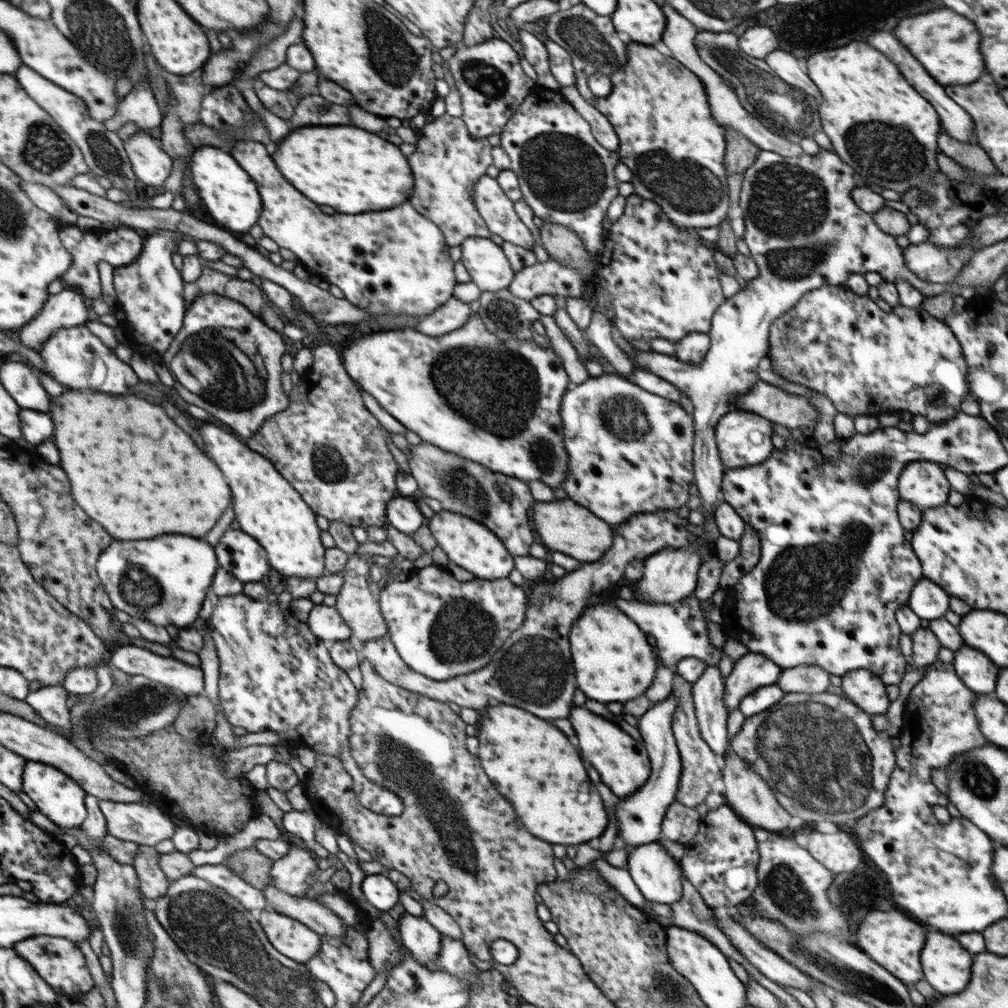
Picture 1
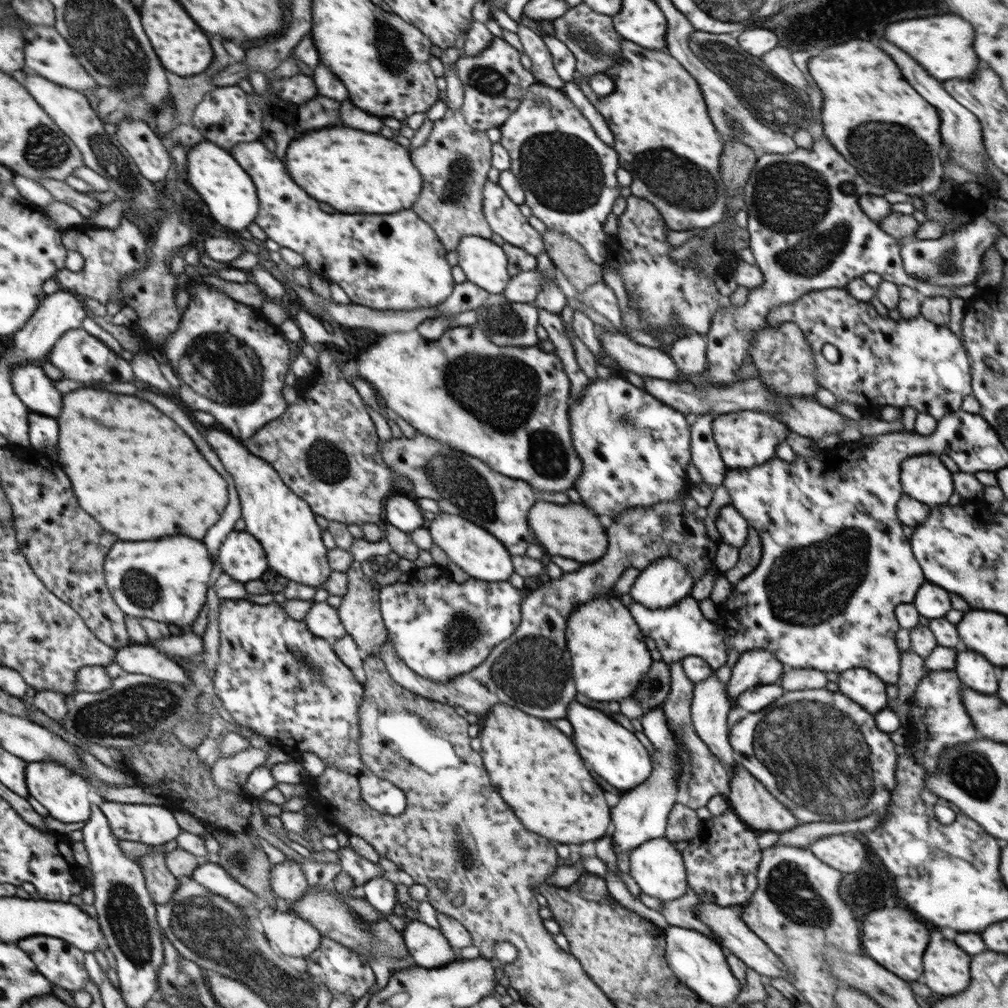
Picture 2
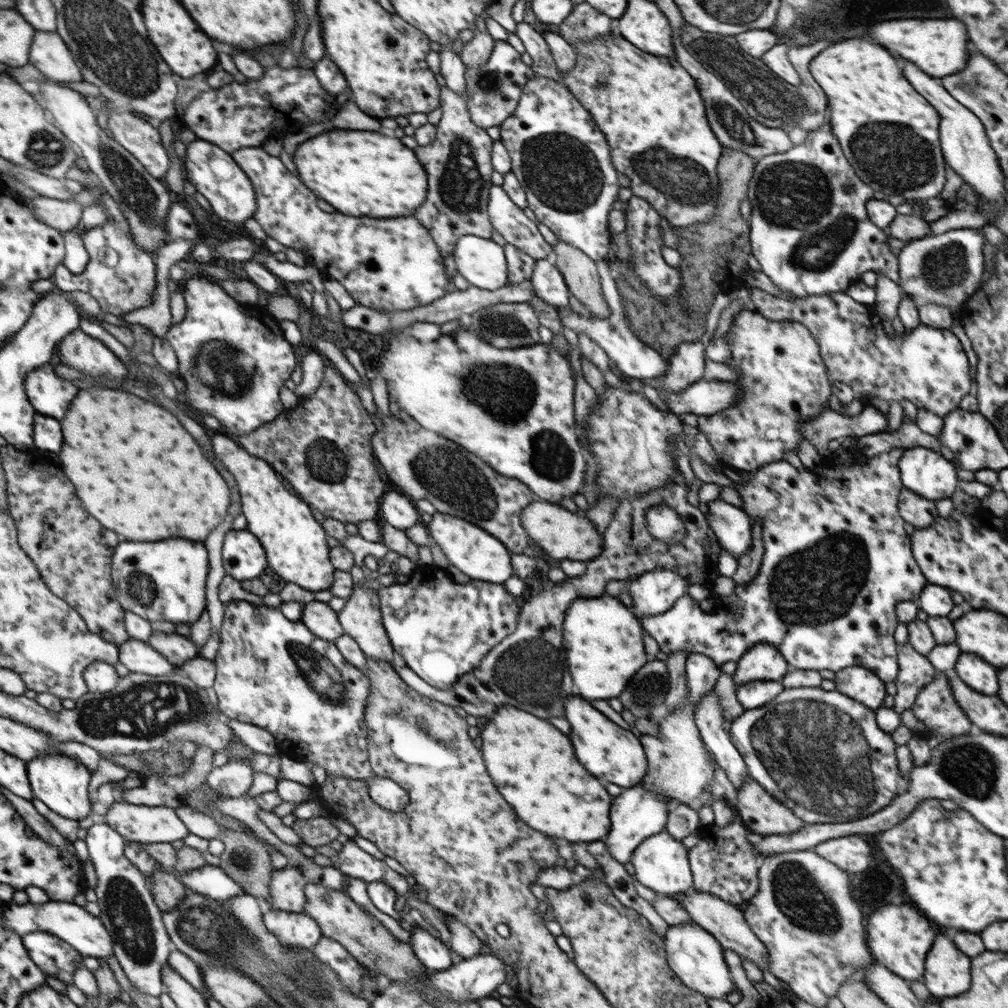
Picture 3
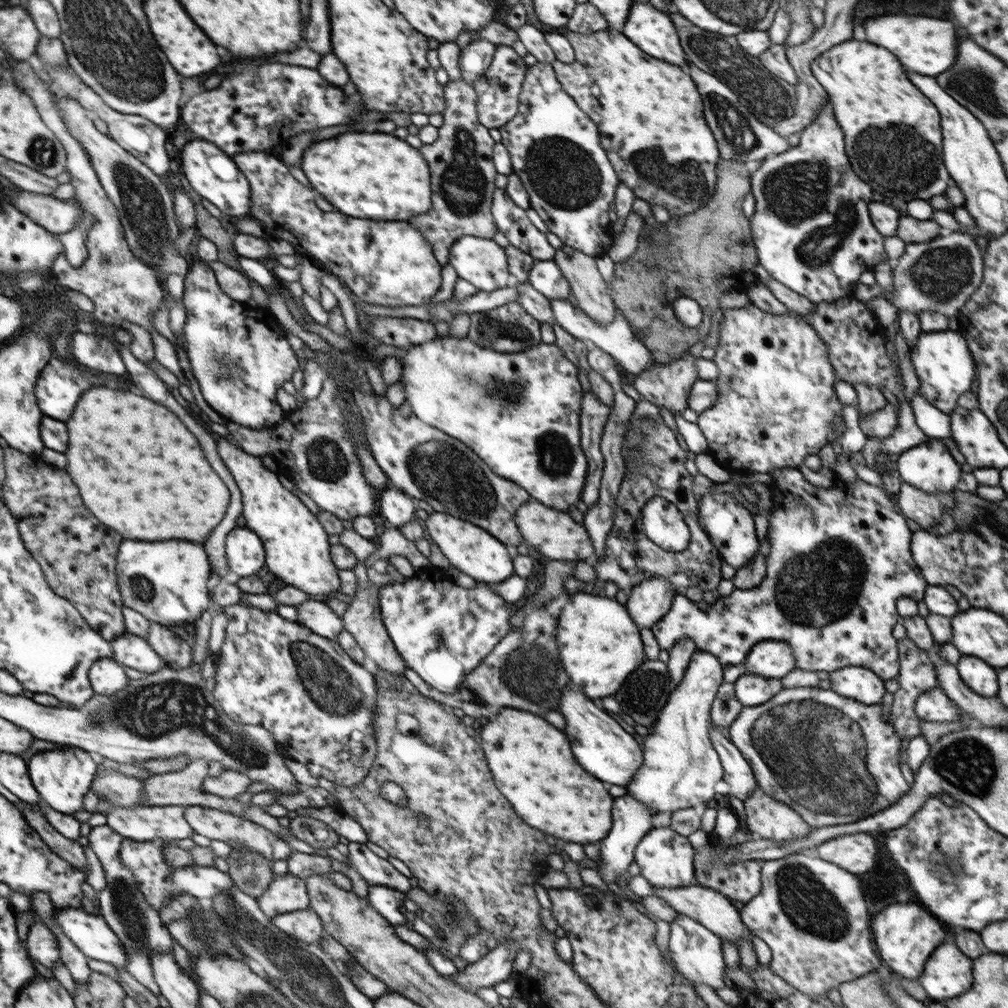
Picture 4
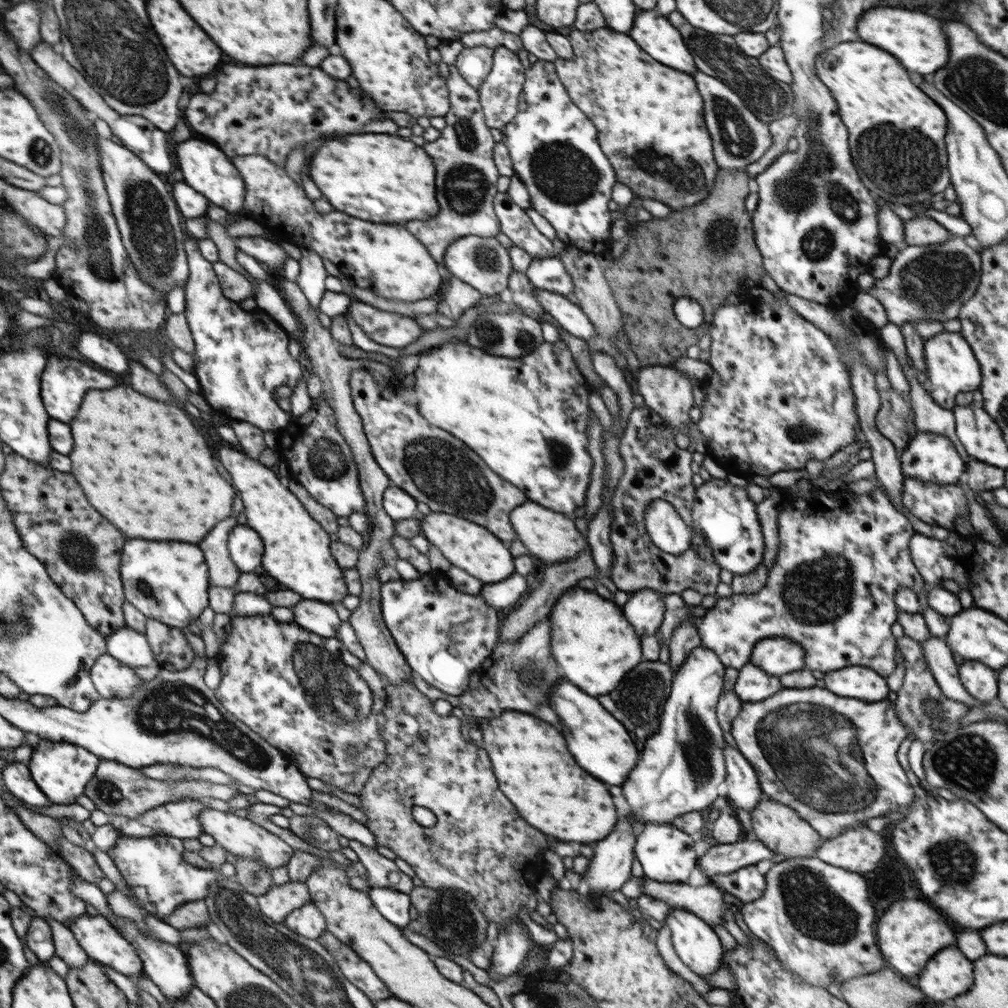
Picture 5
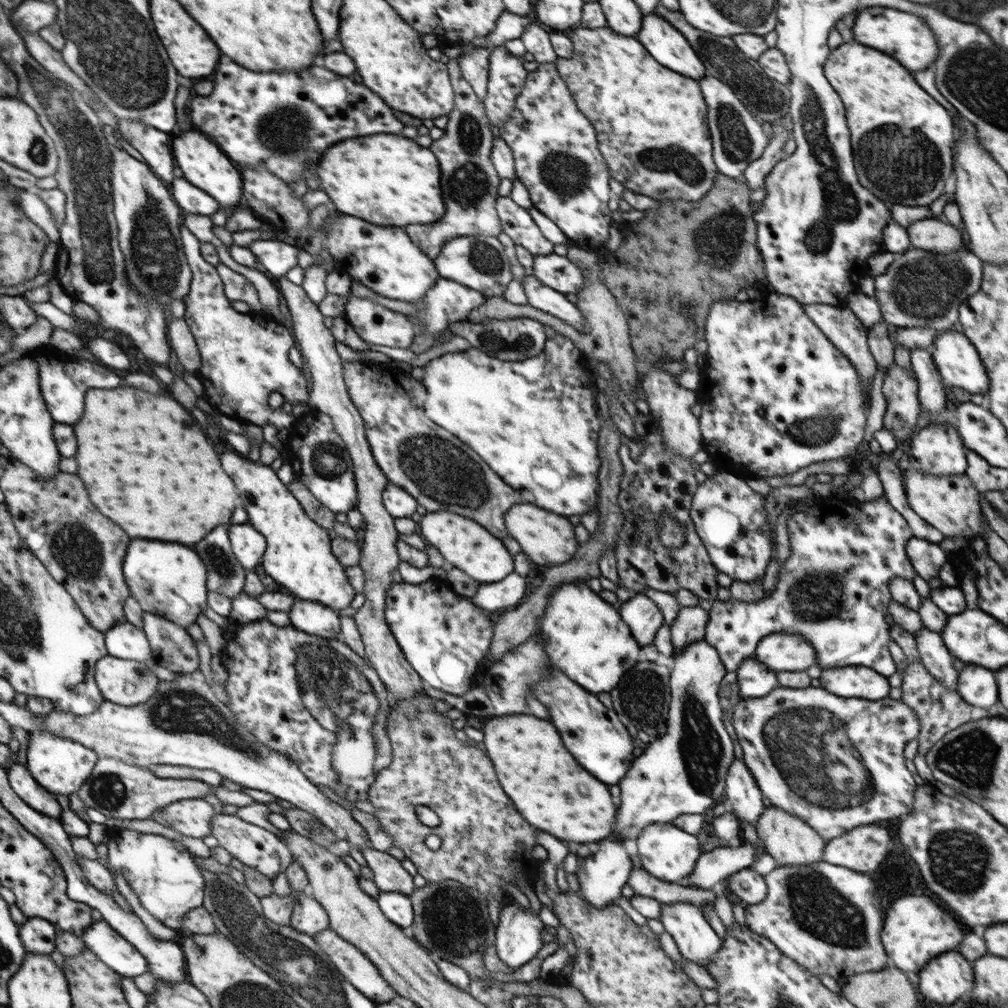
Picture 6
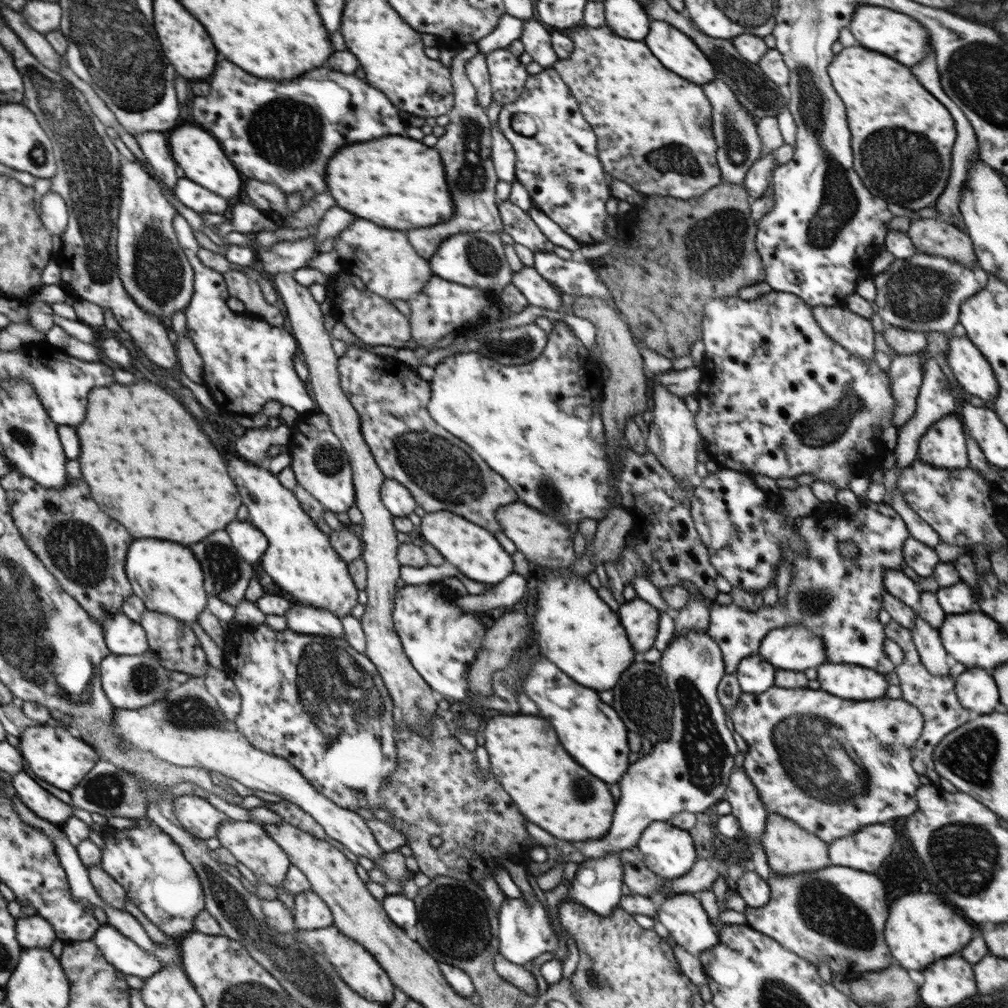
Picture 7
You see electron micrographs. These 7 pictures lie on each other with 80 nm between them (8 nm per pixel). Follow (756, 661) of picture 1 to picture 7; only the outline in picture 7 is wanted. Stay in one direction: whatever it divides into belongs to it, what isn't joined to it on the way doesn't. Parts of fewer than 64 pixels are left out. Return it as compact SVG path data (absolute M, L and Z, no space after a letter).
M802 625L771 630L759 645L759 653L782 670L808 670L826 662L825 642Z

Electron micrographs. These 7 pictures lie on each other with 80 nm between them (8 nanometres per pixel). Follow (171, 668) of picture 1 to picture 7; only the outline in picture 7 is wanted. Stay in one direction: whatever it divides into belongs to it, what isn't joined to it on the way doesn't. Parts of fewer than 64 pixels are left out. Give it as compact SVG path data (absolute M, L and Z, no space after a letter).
M112 614L103 622L103 627L107 637L108 648L117 655L141 655L150 652L150 642L147 633L139 622L134 622L126 614Z

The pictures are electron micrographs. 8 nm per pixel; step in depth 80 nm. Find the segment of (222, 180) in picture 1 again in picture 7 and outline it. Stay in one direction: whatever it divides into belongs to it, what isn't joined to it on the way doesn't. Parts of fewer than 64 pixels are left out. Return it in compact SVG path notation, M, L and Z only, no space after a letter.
M184 124L184 126L178 126L176 130L169 132L167 139L171 155L177 166L185 173L186 178L223 196L226 200L232 200L240 192L240 188L242 188L241 172L232 166L233 162L226 158L227 154L224 154L225 150L219 139L210 132L199 126Z

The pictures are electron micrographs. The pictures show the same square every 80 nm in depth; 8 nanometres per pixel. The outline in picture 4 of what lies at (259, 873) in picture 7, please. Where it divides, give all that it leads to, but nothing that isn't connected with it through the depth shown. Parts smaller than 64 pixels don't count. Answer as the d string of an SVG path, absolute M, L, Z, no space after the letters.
M190 806L184 808L184 818L191 824L192 830L195 833L212 840L218 840L225 842L234 847L234 845L242 845L250 851L255 851L261 854L264 859L268 861L288 860L293 850L290 848L287 842L280 840L270 830L266 830L258 824L254 824L250 820L242 820L232 814L226 814L226 812L220 812L220 810L214 810L203 806Z

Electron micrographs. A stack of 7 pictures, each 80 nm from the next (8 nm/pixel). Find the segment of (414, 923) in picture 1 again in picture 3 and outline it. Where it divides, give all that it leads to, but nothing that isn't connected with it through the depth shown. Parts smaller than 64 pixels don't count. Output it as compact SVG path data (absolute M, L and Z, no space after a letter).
M415 927L408 942L420 964L428 970L448 970L452 967L452 948L449 950L442 941L422 927Z

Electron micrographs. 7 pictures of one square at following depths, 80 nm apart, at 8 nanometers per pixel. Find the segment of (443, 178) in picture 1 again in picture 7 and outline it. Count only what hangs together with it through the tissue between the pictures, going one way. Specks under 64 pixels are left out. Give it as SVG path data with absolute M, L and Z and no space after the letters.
M468 43L453 58L449 67L451 70L451 83L453 84L454 104L452 110L447 114L450 122L445 127L446 133L436 145L436 150L442 156L448 186L452 190L454 204L458 206L454 210L454 216L450 224L438 224L432 228L420 228L410 230L408 240L414 250L425 259L428 259L438 250L440 238L448 238L455 234L482 231L485 233L500 232L503 222L499 213L498 198L496 196L496 185L499 181L497 172L491 159L492 136L491 123L488 120L486 108L479 105L474 85L470 82L465 71L466 62L479 53L477 43Z

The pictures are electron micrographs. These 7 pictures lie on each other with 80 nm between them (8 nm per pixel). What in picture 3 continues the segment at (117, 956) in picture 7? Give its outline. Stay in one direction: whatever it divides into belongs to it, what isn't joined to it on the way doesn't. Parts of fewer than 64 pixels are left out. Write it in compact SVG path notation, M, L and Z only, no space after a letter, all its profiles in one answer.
M13 901L3 903L4 926L9 931L20 934L34 933L36 931L49 932L58 938L64 939L83 957L90 956L96 959L114 956L114 939L108 932L106 924L98 917L95 917L82 906L70 902L49 901L44 904L25 903L18 905Z

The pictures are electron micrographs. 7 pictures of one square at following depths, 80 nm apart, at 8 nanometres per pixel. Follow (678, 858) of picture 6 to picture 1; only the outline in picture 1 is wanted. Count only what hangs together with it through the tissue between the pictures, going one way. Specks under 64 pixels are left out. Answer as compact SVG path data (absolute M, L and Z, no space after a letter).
M656 841L636 847L626 869L645 899L671 905L683 895L686 881L681 865Z

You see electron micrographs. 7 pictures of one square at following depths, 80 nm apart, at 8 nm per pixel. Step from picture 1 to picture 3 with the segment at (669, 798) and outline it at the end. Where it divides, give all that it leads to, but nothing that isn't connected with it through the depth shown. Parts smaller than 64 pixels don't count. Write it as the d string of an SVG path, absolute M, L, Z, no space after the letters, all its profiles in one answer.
M643 784L622 790L616 800L612 802L612 810L610 810L612 830L610 830L608 838L604 840L604 845L608 846L608 851L614 860L623 865L631 862L632 854L646 838L650 838L666 828L668 815L672 809L670 802L672 800L661 794L655 794L653 790L645 788Z

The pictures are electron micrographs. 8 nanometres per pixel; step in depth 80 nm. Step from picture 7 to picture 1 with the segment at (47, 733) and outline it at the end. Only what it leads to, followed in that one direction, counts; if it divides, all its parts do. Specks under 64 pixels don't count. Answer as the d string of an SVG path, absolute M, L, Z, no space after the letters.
M27 761L26 771L23 773L23 790L35 803L36 810L46 815L56 826L66 831L80 828L87 815L87 791L75 779L61 771L59 767L47 763Z

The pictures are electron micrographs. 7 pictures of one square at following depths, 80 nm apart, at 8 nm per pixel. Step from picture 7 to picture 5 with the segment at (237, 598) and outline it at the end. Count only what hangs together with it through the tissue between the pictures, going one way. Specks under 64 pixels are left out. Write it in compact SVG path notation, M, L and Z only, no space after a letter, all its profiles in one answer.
M236 496L236 510L232 510L232 518L220 522L220 526L216 526L216 530L212 530L212 534L208 534L208 538L204 538L204 542L198 544L198 546L204 546L204 554L208 554L212 586L235 589L241 575L238 567L235 566L230 558L226 542L230 530L238 525L238 521L234 516L236 516L236 512L244 510L242 506L240 496Z

